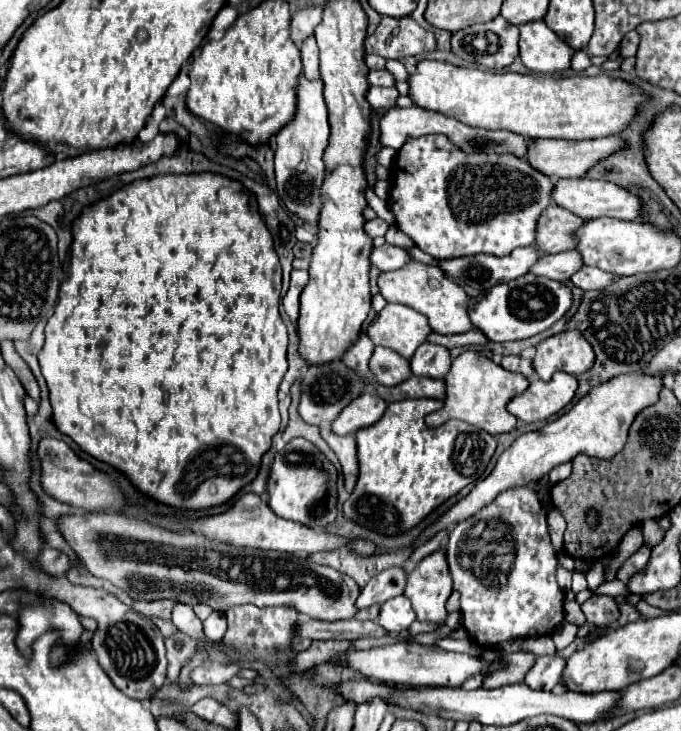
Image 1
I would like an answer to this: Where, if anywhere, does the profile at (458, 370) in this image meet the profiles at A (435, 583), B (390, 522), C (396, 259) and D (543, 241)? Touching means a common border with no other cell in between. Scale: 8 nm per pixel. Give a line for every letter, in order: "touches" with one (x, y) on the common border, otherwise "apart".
A: apart
B: touches (454, 419)
C: apart
D: apart

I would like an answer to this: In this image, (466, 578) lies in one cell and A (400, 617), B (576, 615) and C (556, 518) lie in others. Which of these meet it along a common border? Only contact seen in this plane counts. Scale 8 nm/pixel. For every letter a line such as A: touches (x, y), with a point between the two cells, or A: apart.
A: apart
B: touches (564, 610)
C: touches (549, 530)

